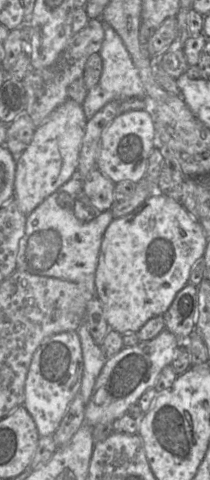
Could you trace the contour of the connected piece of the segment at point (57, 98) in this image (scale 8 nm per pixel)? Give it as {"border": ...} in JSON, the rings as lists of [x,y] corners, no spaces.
{"border":[[[100,18],[88,20],[85,27],[74,33],[57,60],[43,69],[29,68],[22,80],[26,90],[26,113],[36,127],[41,125],[50,114],[68,99],[82,104],[88,89],[84,84],[83,73],[87,59],[99,53],[105,37],[104,23]]]}

